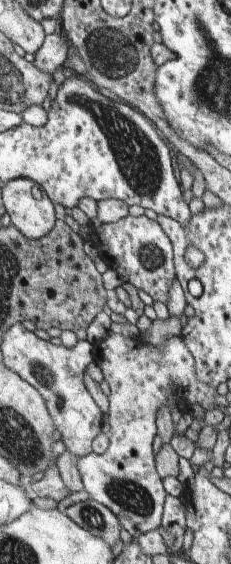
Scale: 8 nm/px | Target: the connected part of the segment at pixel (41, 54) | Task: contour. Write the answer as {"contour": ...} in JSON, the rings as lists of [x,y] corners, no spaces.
{"contour":[[[59,30],[46,35],[42,46],[35,52],[33,65],[52,75],[57,68],[64,66],[68,58],[67,43],[68,40]]]}

